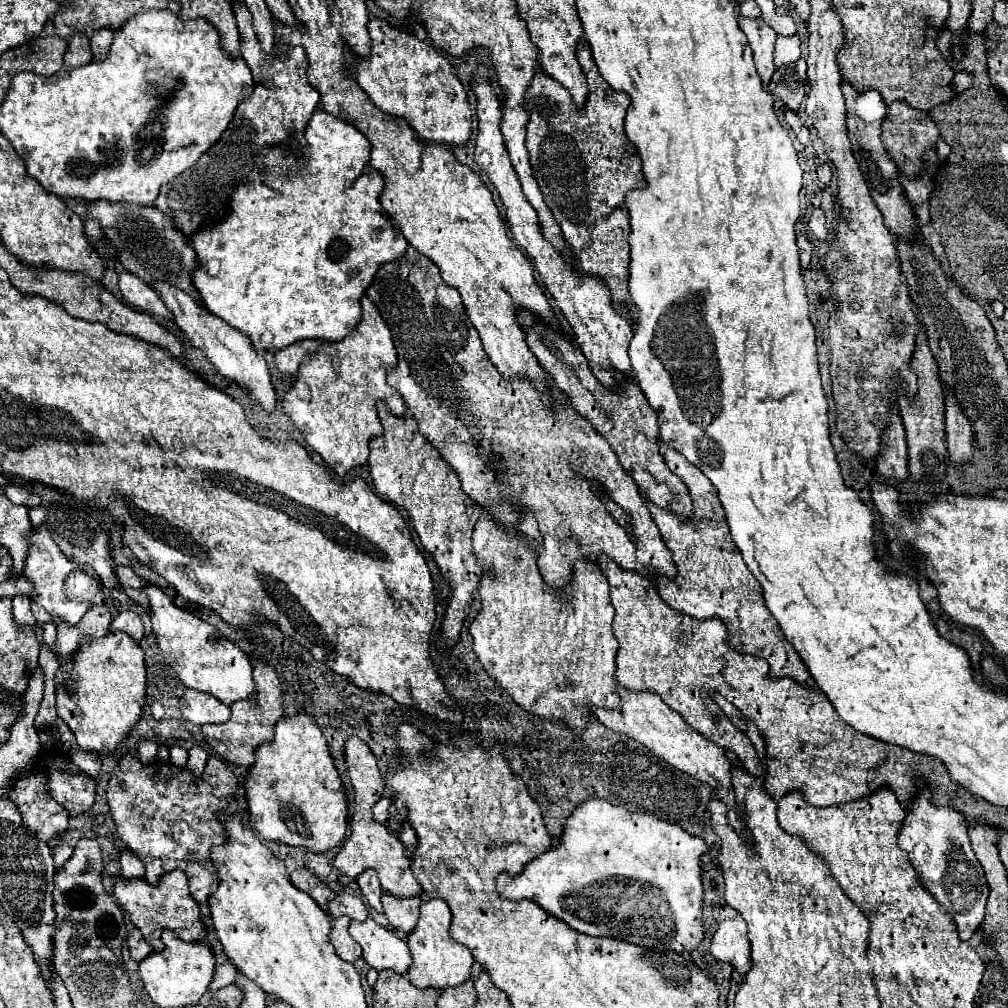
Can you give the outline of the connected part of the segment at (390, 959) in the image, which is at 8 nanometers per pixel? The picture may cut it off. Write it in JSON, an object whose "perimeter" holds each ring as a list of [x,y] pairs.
{"perimeter":[[[368,917],[364,923],[352,921],[350,935],[362,947],[362,957],[366,963],[376,971],[392,969],[404,975],[410,969],[412,957],[406,941],[394,931],[378,925],[372,917]]]}

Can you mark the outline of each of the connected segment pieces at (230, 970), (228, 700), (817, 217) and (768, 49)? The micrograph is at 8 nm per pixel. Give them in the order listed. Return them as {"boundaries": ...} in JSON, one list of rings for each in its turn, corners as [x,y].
{"boundaries":[[[[230,961],[220,963],[220,965],[216,965],[214,979],[210,983],[210,991],[218,991],[218,989],[230,985],[230,983],[234,983],[234,979],[236,979],[236,967]]],[[[148,585],[142,589],[142,593],[146,593],[150,599],[152,627],[158,639],[158,647],[188,689],[210,693],[224,705],[232,705],[240,699],[252,699],[256,695],[250,657],[238,645],[220,635],[214,625],[176,607],[162,589]]],[[[814,209],[808,225],[810,225],[812,233],[814,233],[818,239],[828,239],[828,233],[826,233],[826,217],[824,217],[824,211],[822,211],[822,209]]],[[[738,17],[740,29],[746,33],[748,43],[754,51],[754,63],[756,69],[762,77],[762,83],[768,85],[776,65],[774,65],[774,41],[776,41],[776,33],[764,23],[764,19],[746,19],[746,17]]]]}

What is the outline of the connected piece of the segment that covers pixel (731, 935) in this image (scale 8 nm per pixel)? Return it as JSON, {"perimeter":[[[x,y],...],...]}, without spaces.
{"perimeter":[[[742,917],[720,923],[712,937],[712,955],[720,961],[728,961],[742,975],[750,971],[750,943]]]}

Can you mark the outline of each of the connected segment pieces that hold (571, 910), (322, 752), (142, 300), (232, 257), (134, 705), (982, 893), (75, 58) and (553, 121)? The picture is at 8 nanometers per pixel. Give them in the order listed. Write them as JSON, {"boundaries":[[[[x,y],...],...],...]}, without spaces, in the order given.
{"boundaries":[[[[602,799],[582,803],[566,821],[560,845],[530,861],[524,871],[510,879],[502,873],[496,881],[504,899],[536,901],[550,915],[562,919],[572,929],[592,937],[612,937],[654,951],[674,951],[678,955],[692,953],[704,939],[706,927],[702,919],[702,855],[708,851],[700,837],[686,833],[678,825],[670,825],[650,813],[630,813],[624,807],[610,805]]],[[[298,713],[294,717],[282,717],[278,721],[274,741],[262,745],[256,751],[256,763],[248,771],[244,787],[248,799],[250,825],[260,833],[264,841],[280,841],[290,847],[304,847],[314,853],[324,853],[328,849],[334,849],[346,835],[348,819],[346,787],[342,783],[340,773],[334,767],[328,743],[320,727],[312,721],[312,717],[304,713]]],[[[122,271],[120,279],[118,279],[118,287],[122,297],[126,299],[126,303],[138,311],[144,311],[148,315],[156,315],[156,317],[164,317],[164,319],[172,319],[170,311],[166,309],[164,301],[154,293],[152,287],[148,287],[142,279],[138,279],[136,275]]],[[[314,111],[312,119],[306,125],[306,147],[302,157],[294,157],[292,153],[284,153],[278,145],[272,147],[262,147],[256,151],[254,157],[254,171],[250,171],[248,179],[244,183],[240,183],[234,193],[230,195],[230,211],[224,219],[220,219],[214,225],[202,227],[198,229],[194,235],[190,235],[186,239],[188,245],[192,245],[192,249],[196,251],[196,269],[192,271],[192,285],[196,287],[204,307],[224,319],[226,323],[230,323],[234,329],[242,331],[244,335],[250,337],[250,343],[256,351],[280,351],[296,341],[302,339],[320,339],[320,341],[342,341],[352,329],[354,325],[358,325],[358,319],[362,317],[362,307],[360,307],[360,299],[366,291],[366,287],[372,283],[374,273],[378,271],[378,267],[390,259],[398,259],[402,257],[402,251],[406,251],[408,241],[396,233],[390,217],[384,217],[382,205],[378,201],[378,195],[382,193],[384,187],[384,179],[378,171],[372,171],[370,175],[362,175],[368,169],[368,159],[370,159],[370,143],[368,139],[350,123],[340,121],[338,117],[332,117],[330,113],[324,111]]],[[[122,631],[108,633],[102,639],[82,641],[72,653],[74,669],[70,681],[62,681],[56,689],[58,717],[70,727],[78,745],[86,751],[112,753],[124,741],[130,727],[140,719],[146,695],[144,653],[130,635]]],[[[920,787],[920,793],[912,803],[912,811],[906,813],[900,827],[898,843],[908,853],[918,879],[922,879],[932,897],[952,915],[960,939],[968,941],[984,921],[988,885],[984,871],[970,847],[966,819],[962,819],[958,811],[950,811],[950,807],[934,807],[930,803],[930,791]]],[[[84,33],[70,35],[68,49],[66,49],[66,55],[64,55],[64,65],[66,67],[84,67],[90,61],[92,61],[90,39]]],[[[536,71],[526,93],[526,107],[530,111],[526,147],[530,151],[534,177],[566,243],[580,259],[582,271],[602,279],[610,291],[614,311],[626,317],[630,325],[636,325],[638,309],[628,297],[630,223],[624,197],[630,189],[646,187],[646,181],[638,153],[624,135],[624,115],[630,97],[612,91],[610,103],[608,85],[606,91],[602,95],[600,89],[592,89],[594,107],[586,103],[584,109],[578,111],[566,89],[546,77],[544,71]]]]}

